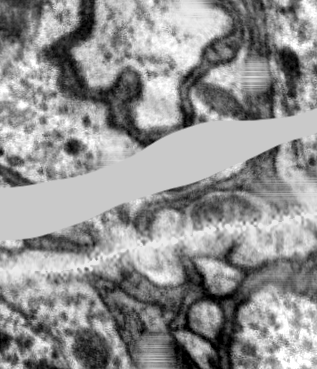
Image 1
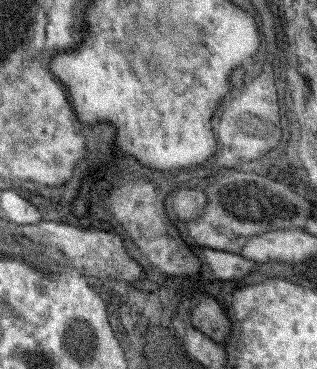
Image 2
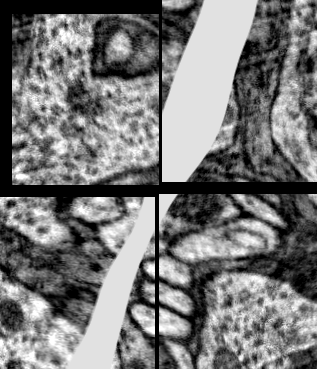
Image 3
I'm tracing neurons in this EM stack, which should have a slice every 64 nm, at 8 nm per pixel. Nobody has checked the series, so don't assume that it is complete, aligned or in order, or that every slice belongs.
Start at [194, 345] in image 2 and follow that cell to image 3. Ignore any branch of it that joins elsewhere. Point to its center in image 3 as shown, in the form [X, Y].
[167, 323]

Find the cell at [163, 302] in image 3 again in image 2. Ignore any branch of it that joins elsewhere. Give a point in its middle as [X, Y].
[208, 316]

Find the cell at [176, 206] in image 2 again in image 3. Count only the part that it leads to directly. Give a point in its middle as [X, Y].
[96, 205]

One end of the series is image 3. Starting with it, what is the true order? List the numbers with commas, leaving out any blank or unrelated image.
3, 1, 2

